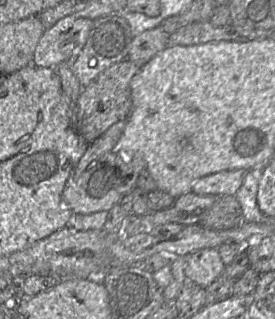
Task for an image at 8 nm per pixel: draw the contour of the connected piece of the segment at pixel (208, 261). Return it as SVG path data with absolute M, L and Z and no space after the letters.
M216 248L201 249L185 257L186 282L208 287L223 274L223 264Z

